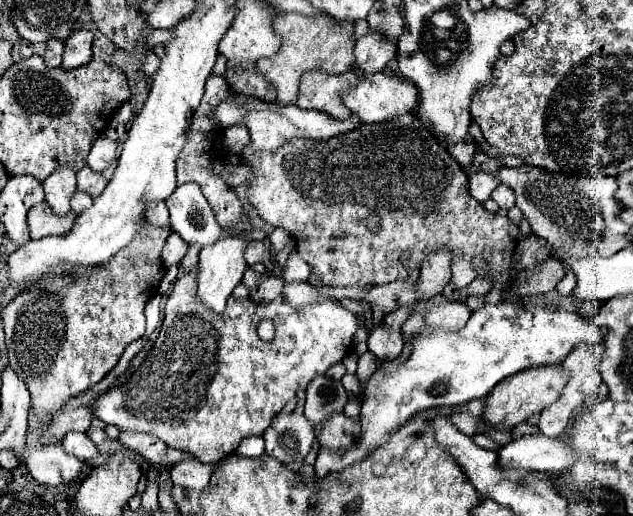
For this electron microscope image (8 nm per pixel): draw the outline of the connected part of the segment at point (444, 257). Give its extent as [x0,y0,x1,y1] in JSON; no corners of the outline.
[419,249,453,299]

